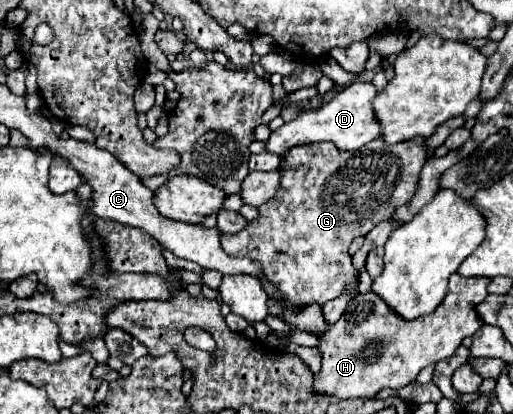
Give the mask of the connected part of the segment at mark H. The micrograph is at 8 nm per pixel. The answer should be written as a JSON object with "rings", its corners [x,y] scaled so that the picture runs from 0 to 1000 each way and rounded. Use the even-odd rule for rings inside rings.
{"rings":[[[891,657],[879,662],[867,725],[840,758],[809,773],[774,763],[727,705],[696,710],[676,734],[669,763],[626,807],[622,845],[630,850],[630,884],[614,908],[614,947],[657,961],[731,961],[747,937],[782,937],[805,923],[821,889],[883,860],[899,821],[938,792],[942,773],[926,744],[953,715],[953,681],[957,671],[945,667],[906,671]]]}

